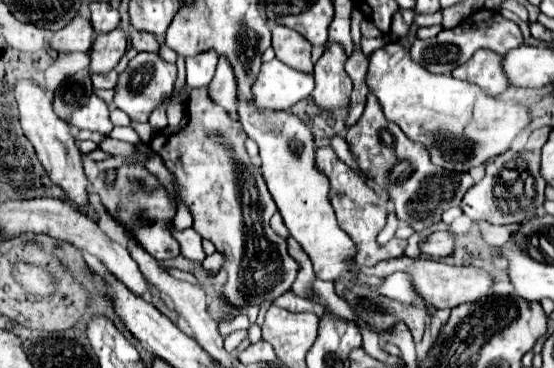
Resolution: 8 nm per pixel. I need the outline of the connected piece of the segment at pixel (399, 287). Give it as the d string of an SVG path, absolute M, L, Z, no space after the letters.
M395 272L392 275L388 275L382 285L372 288L378 293L386 295L386 297L400 299L400 301L404 301L408 305L420 305L422 301L416 301L418 293L412 289L412 285L408 281L410 279L408 279L408 275L404 275L404 272Z

